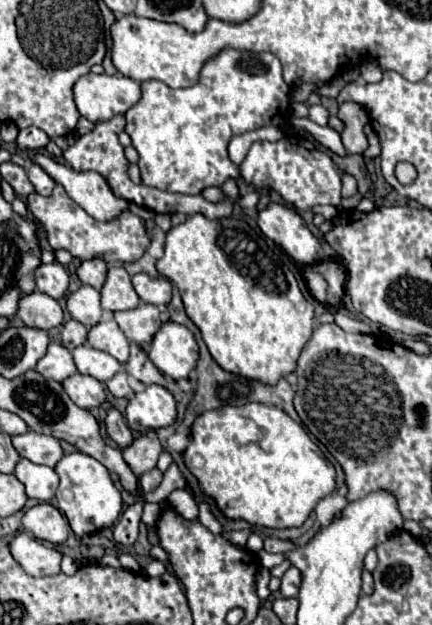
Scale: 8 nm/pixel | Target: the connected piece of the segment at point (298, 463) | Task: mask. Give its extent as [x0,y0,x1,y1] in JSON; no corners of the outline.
[184,403,336,529]

